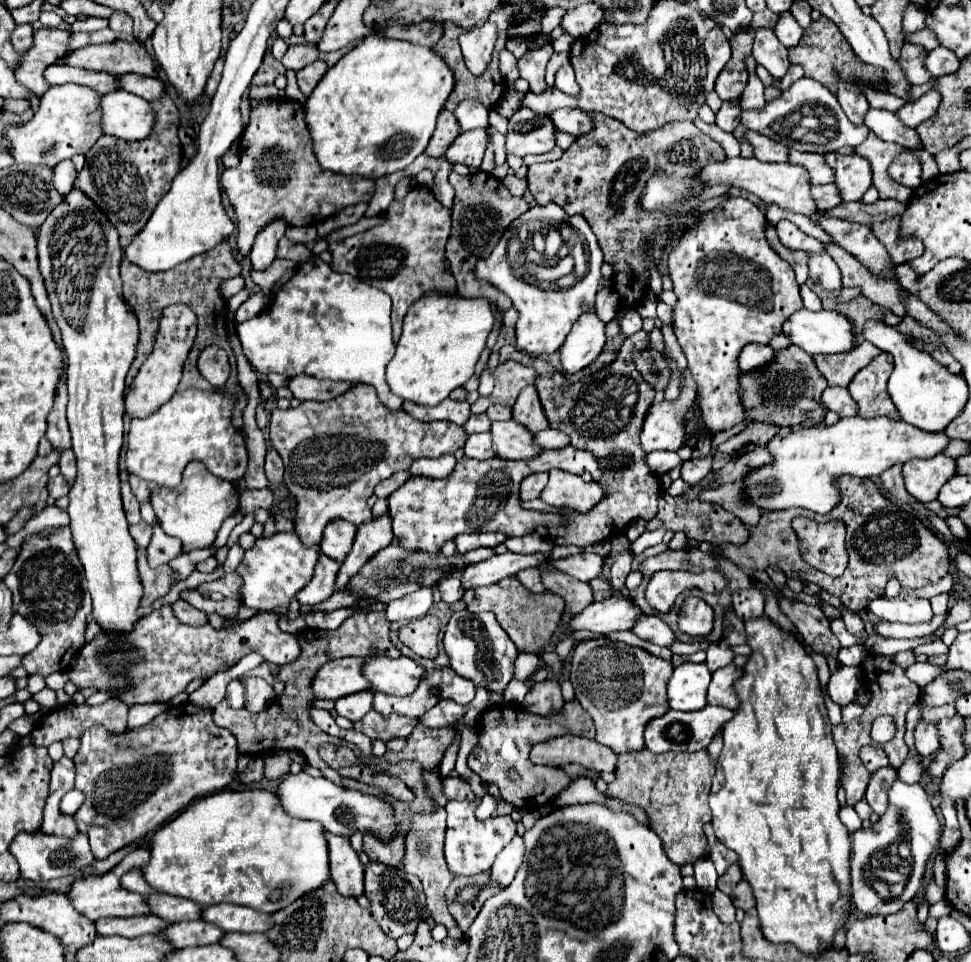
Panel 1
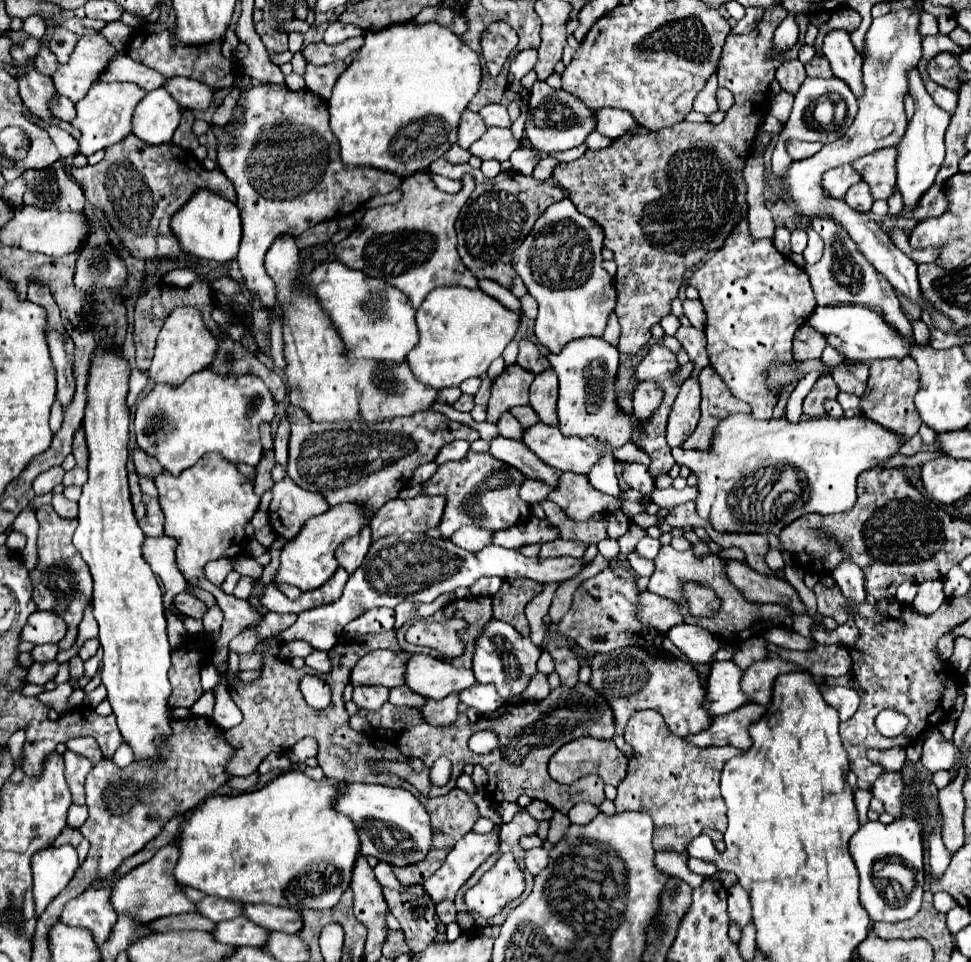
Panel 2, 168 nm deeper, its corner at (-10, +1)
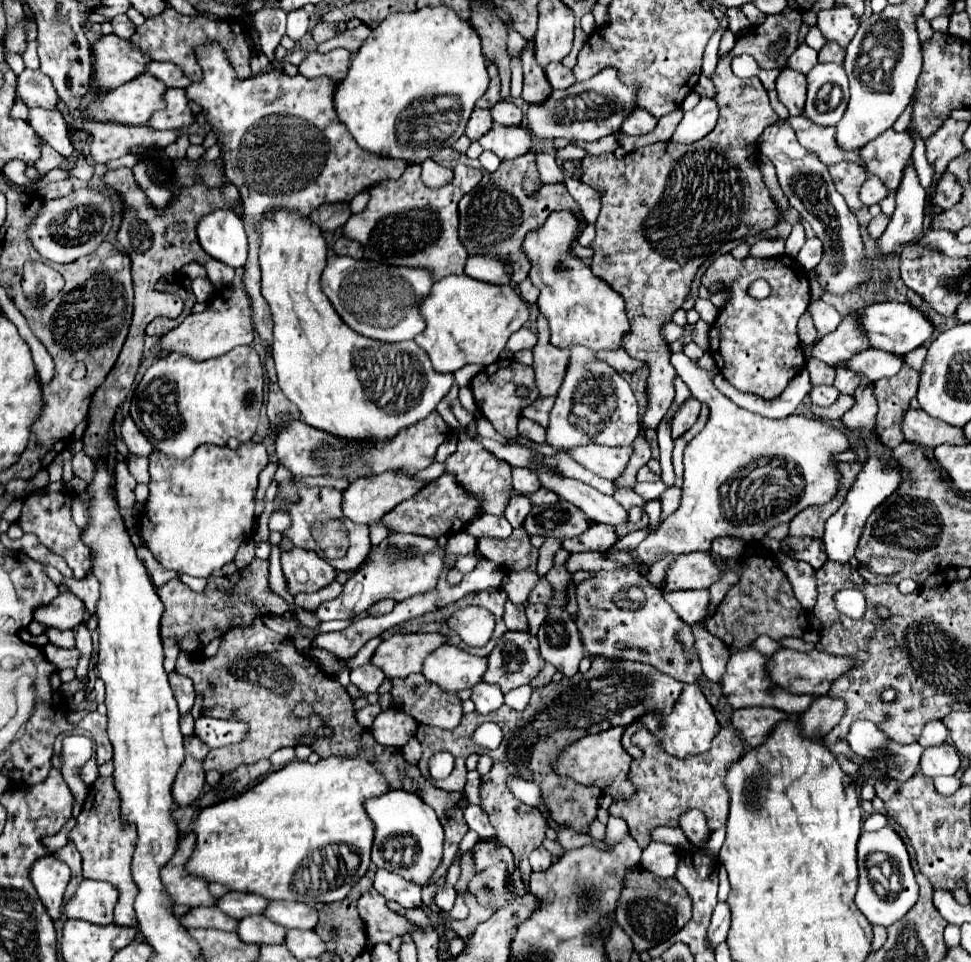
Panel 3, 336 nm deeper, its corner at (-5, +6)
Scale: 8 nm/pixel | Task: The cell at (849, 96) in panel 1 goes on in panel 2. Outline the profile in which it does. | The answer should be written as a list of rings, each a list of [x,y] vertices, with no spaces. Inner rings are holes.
[[[846,30],[828,32],[824,38],[824,44],[822,44],[822,54],[830,60],[834,76],[844,80],[850,86],[850,90],[856,96],[860,96],[860,92],[862,92],[862,80],[860,80],[862,56],[854,48],[850,34]]]

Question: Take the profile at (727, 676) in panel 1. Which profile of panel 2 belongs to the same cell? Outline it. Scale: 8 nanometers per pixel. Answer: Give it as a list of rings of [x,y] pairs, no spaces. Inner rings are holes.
[[[766,658],[766,660],[752,664],[748,670],[744,670],[740,686],[756,704],[768,706],[772,702],[772,696],[774,696],[774,690],[772,690],[774,680],[780,674],[804,672],[804,670],[806,668],[802,668],[794,662],[786,662],[782,658]]]

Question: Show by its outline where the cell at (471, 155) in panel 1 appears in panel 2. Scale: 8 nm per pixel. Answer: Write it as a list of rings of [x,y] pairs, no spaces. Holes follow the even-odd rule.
[[[488,128],[486,134],[470,146],[470,152],[472,156],[478,156],[482,160],[504,162],[516,148],[520,148],[520,142],[508,128]]]

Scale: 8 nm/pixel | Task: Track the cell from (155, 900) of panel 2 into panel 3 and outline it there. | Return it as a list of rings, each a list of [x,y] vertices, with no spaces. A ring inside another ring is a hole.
[[[183,835],[179,837],[179,847],[175,855],[161,867],[161,883],[175,905],[215,905],[215,897],[207,891],[207,881],[193,877],[185,871],[185,861],[189,859],[191,851],[195,847],[195,835]]]

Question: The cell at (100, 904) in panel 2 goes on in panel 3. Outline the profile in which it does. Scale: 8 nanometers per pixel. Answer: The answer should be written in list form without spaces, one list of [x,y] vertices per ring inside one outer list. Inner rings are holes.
[[[87,881],[79,883],[79,891],[63,907],[65,917],[83,919],[95,925],[113,923],[113,907],[117,903],[117,889],[111,883]]]

